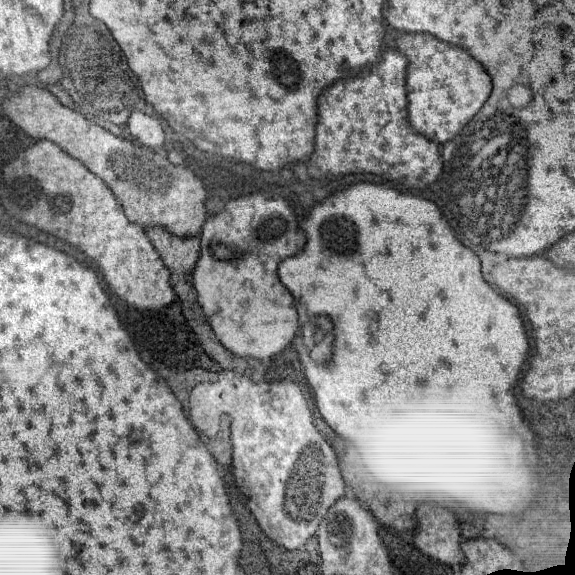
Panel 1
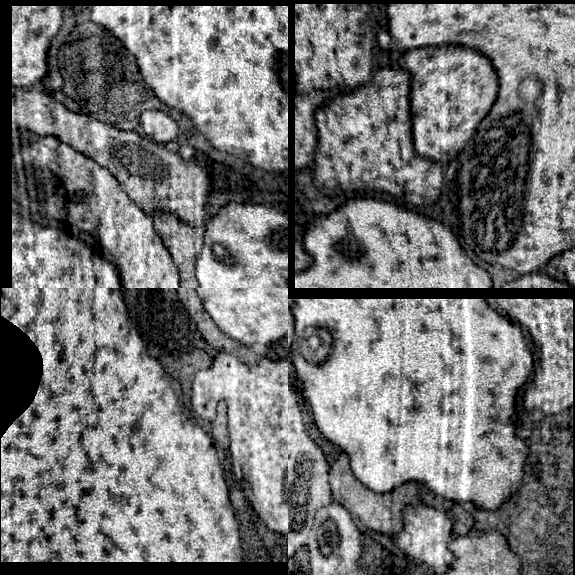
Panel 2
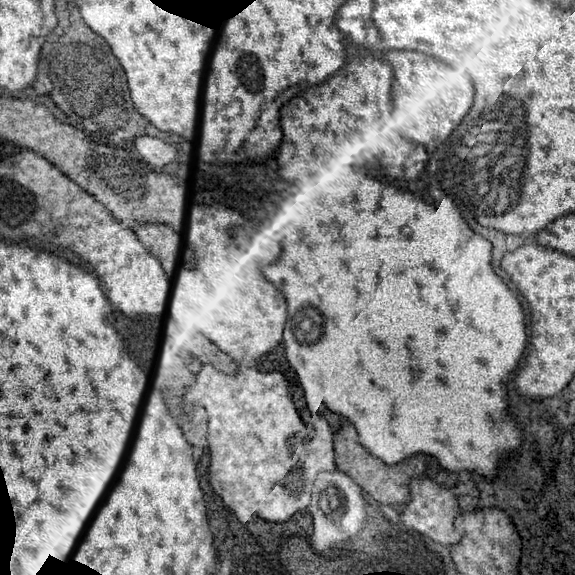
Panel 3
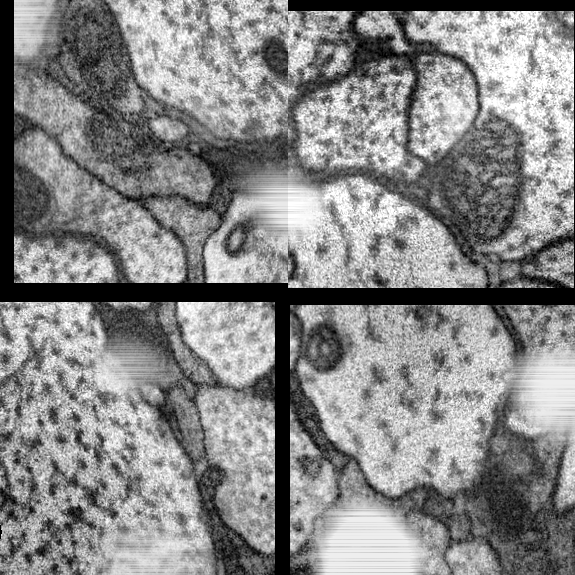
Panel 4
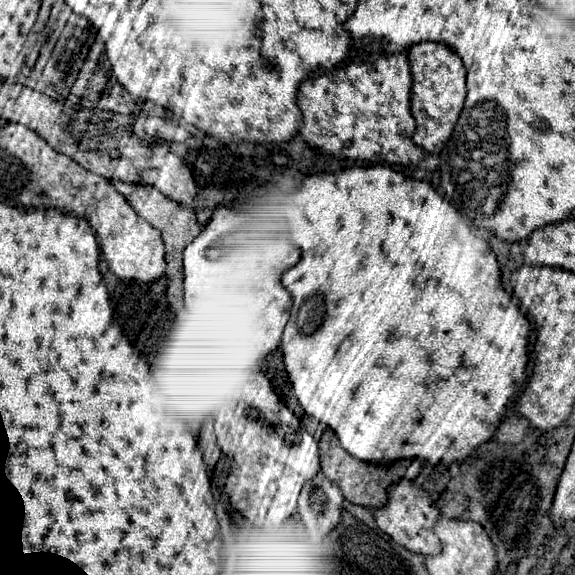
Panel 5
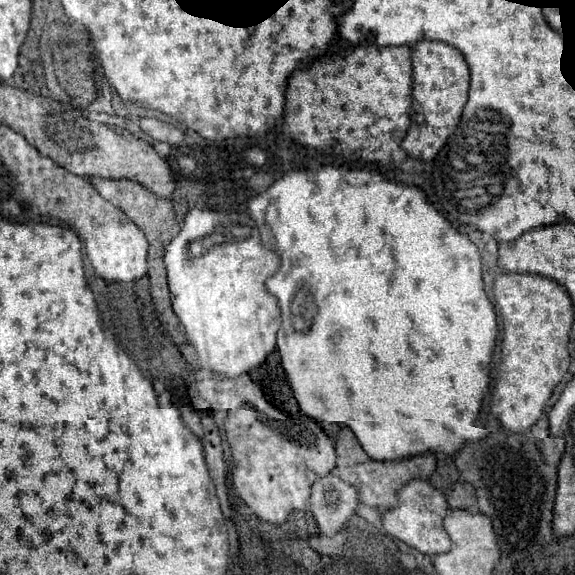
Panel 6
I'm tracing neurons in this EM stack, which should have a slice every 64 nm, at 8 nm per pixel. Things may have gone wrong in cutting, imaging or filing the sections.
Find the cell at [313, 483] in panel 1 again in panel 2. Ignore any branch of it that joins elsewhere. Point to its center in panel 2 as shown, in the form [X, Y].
[282, 455]

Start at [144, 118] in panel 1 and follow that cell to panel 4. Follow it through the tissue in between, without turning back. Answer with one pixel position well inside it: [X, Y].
[169, 130]

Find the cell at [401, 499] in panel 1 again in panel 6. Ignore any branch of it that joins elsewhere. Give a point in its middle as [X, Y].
[377, 483]

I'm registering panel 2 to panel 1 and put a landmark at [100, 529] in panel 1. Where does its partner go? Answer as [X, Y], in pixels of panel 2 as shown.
[99, 517]

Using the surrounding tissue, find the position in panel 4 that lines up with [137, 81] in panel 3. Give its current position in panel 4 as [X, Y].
[139, 53]

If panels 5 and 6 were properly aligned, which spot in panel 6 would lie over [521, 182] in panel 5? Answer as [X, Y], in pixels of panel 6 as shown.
[519, 188]

